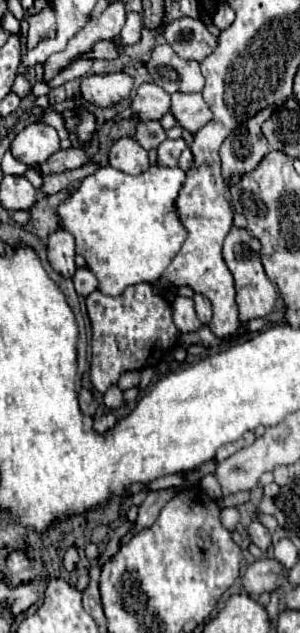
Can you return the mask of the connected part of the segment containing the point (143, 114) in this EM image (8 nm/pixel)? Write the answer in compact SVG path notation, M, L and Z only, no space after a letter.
M141 84L137 90L137 96L127 106L127 110L118 113L113 120L115 122L129 118L132 114L139 114L139 120L159 120L163 114L167 114L171 108L171 96L157 84Z

